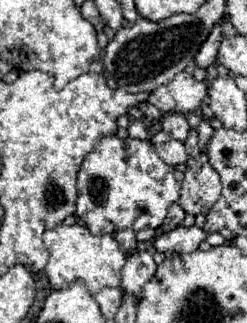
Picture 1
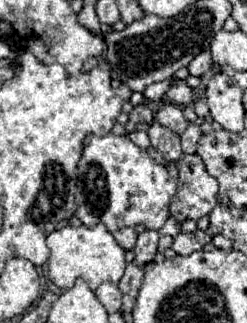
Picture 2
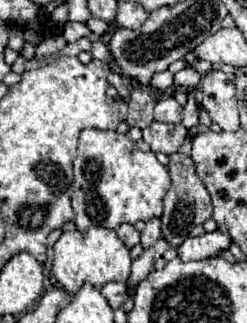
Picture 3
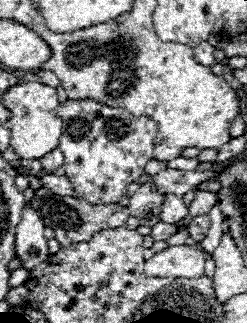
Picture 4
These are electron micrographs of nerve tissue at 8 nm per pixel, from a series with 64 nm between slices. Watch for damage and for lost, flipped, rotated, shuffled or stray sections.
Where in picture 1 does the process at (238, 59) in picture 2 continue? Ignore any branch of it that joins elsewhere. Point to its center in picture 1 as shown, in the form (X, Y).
(242, 56)

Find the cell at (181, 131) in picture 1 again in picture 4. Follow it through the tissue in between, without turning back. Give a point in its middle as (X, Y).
(172, 211)

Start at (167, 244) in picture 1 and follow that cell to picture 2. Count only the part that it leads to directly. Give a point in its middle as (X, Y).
(185, 244)

